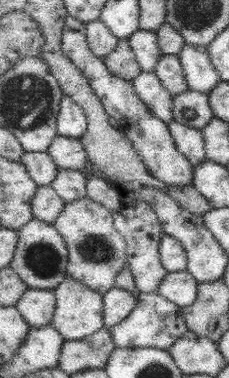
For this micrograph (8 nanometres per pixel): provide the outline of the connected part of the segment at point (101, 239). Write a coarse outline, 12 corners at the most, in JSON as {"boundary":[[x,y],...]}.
{"boundary":[[91,198],[54,223],[68,276],[101,295],[128,264],[114,213]]}

